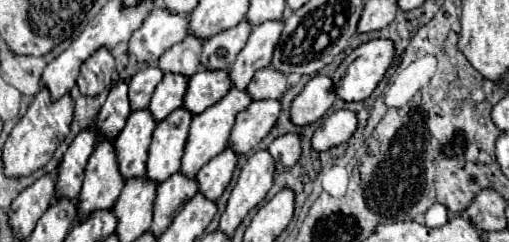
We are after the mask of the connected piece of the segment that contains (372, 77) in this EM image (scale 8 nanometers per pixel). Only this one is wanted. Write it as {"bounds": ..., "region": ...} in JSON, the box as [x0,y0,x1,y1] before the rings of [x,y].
{"bounds":[333,39,393,103],"region":[[[375,39],[351,51],[333,73],[337,99],[345,103],[367,99],[393,61],[393,43]]]}

